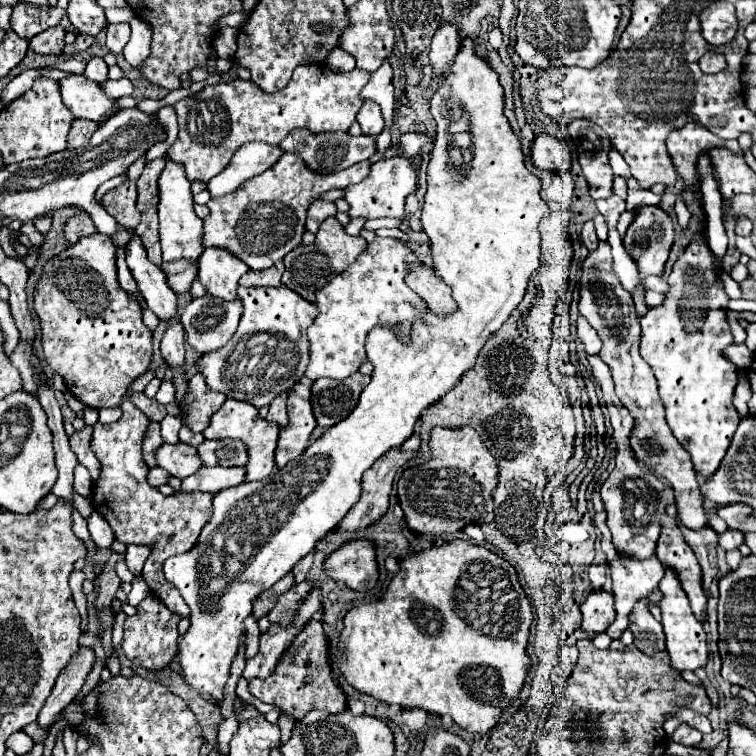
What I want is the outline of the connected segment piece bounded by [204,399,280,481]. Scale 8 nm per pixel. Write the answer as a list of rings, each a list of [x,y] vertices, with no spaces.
[[[226,399],[224,405],[218,409],[218,413],[212,415],[210,427],[206,427],[204,437],[206,439],[216,439],[216,437],[218,439],[220,437],[242,439],[246,443],[246,451],[248,451],[246,481],[256,481],[256,479],[266,479],[274,469],[274,449],[276,449],[276,441],[278,441],[278,431],[280,431],[280,427],[274,427],[270,421],[260,417],[258,409],[252,403]]]

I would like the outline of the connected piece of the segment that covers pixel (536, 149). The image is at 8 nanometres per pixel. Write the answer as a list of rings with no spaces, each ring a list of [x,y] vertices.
[[[540,133],[534,139],[532,163],[538,169],[546,169],[546,171],[570,169],[570,147],[548,133]]]

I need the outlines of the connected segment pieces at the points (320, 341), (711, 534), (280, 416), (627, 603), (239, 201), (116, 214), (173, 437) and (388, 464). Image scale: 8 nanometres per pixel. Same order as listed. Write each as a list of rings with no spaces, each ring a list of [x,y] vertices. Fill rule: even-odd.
[[[376,239],[358,255],[356,263],[336,275],[316,295],[318,317],[308,327],[310,363],[306,377],[316,381],[318,377],[346,379],[358,371],[366,361],[364,339],[374,325],[396,327],[402,339],[408,339],[408,331],[416,317],[422,315],[426,303],[406,285],[406,265],[416,263],[416,255],[396,239]]]
[[[680,525],[680,531],[686,537],[686,543],[692,547],[692,551],[698,557],[698,563],[702,567],[702,579],[704,579],[704,589],[708,591],[712,579],[718,573],[716,565],[716,543],[718,543],[718,533],[712,527],[702,527],[702,531],[690,531],[688,527]]]
[[[286,393],[278,395],[272,403],[270,403],[270,413],[266,415],[266,419],[278,423],[280,427],[284,427],[288,423],[288,415],[286,415]]]
[[[616,551],[610,561],[612,591],[616,599],[616,621],[606,629],[612,639],[620,639],[629,625],[629,615],[634,603],[658,589],[658,581],[664,577],[664,567],[656,555],[650,559],[634,559]]]
[[[282,153],[274,167],[262,175],[242,183],[234,193],[214,197],[208,201],[210,215],[204,217],[204,247],[220,247],[242,259],[250,269],[262,271],[280,261],[288,251],[300,245],[306,221],[308,205],[330,189],[344,189],[352,183],[360,183],[370,173],[370,163],[362,161],[356,167],[320,175],[310,171],[304,161],[294,153]]]
[[[128,177],[122,185],[104,195],[102,205],[124,229],[136,227],[140,223],[140,215],[136,211],[136,181]]]
[[[166,415],[160,425],[162,425],[162,439],[166,443],[178,443],[178,431],[182,427],[182,419],[174,415]]]
[[[400,449],[388,451],[382,459],[370,467],[362,477],[362,495],[360,501],[346,513],[346,519],[336,527],[336,533],[356,533],[374,525],[380,517],[386,515],[388,509],[388,495],[392,489],[394,475],[400,467],[406,465],[416,453],[404,453]]]

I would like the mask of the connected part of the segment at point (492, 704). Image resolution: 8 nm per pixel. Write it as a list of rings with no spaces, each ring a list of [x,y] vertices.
[[[454,539],[454,541],[448,541],[444,545],[434,545],[430,549],[402,557],[400,559],[400,571],[394,573],[384,597],[370,601],[370,603],[360,603],[346,613],[344,629],[340,633],[338,651],[336,651],[336,663],[338,663],[338,669],[342,671],[342,675],[346,677],[346,681],[360,693],[372,695],[384,703],[396,703],[400,707],[420,707],[420,709],[424,709],[428,713],[436,713],[436,715],[448,713],[466,731],[486,733],[488,729],[492,729],[496,725],[502,711],[518,697],[518,691],[524,683],[526,671],[530,667],[530,657],[526,655],[526,641],[528,641],[530,623],[532,623],[532,609],[530,609],[530,603],[528,603],[520,583],[518,583],[516,569],[508,561],[504,561],[502,557],[498,557],[496,553],[488,551],[482,545]]]

